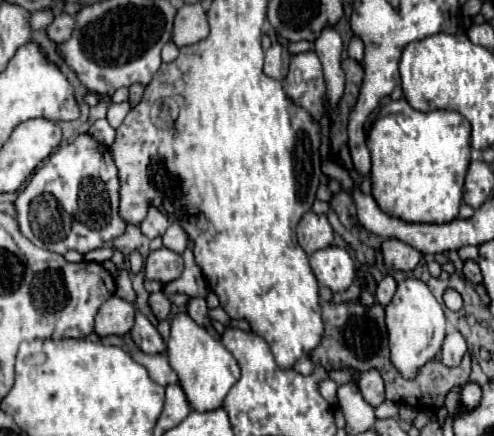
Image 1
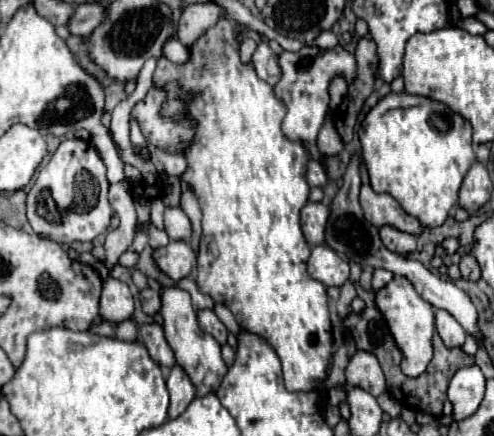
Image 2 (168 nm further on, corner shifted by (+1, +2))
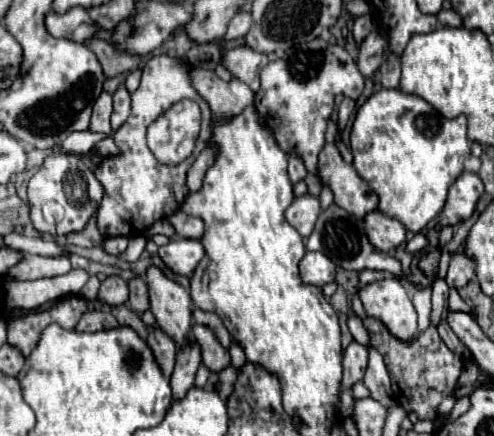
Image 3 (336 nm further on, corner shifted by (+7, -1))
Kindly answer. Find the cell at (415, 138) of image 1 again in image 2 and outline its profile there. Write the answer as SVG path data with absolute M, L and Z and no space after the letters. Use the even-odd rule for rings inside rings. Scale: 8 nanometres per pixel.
M389 93L369 111L359 129L361 157L371 179L371 187L377 193L391 193L403 211L419 219L425 227L443 225L449 209L457 203L457 193L467 169L475 163L472 143L472 127L467 119L447 109L447 105L429 97L403 93Z

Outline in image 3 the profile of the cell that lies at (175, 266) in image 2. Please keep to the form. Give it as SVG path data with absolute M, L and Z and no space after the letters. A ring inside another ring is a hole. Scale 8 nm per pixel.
M173 238L167 246L159 248L159 258L165 262L169 270L181 276L191 276L197 262L205 254L199 240L187 240L187 238Z

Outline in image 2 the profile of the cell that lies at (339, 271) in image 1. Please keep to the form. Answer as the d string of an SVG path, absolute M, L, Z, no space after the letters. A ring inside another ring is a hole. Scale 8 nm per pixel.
M317 245L311 249L311 257L307 261L309 275L323 285L341 287L349 277L349 265L343 261L333 249L325 245Z

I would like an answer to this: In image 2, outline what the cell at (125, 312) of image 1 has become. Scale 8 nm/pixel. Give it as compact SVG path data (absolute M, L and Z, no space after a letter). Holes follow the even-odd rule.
M105 279L101 293L99 313L109 323L121 323L133 315L133 295L129 287L119 279Z

